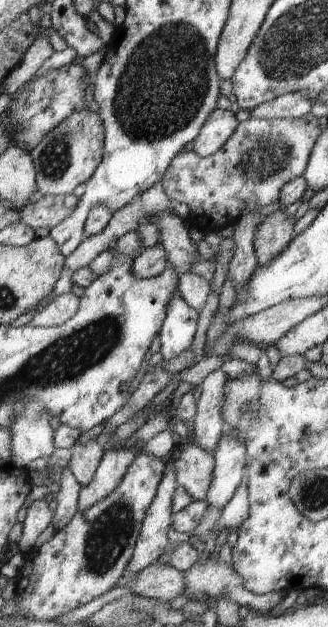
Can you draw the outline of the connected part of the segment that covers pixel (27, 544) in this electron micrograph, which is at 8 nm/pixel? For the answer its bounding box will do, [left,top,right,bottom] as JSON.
[17,500,53,554]

